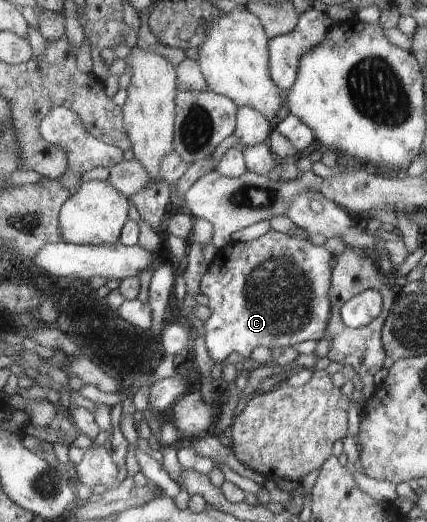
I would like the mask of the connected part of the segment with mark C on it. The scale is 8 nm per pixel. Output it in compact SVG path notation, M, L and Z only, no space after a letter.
M270 229L264 236L249 243L234 243L214 251L200 291L207 296L210 316L203 321L204 340L213 361L222 362L232 353L240 354L244 366L250 363L254 348L265 346L270 351L280 346L293 346L307 339L320 341L330 318L330 252L301 237L280 234Z

